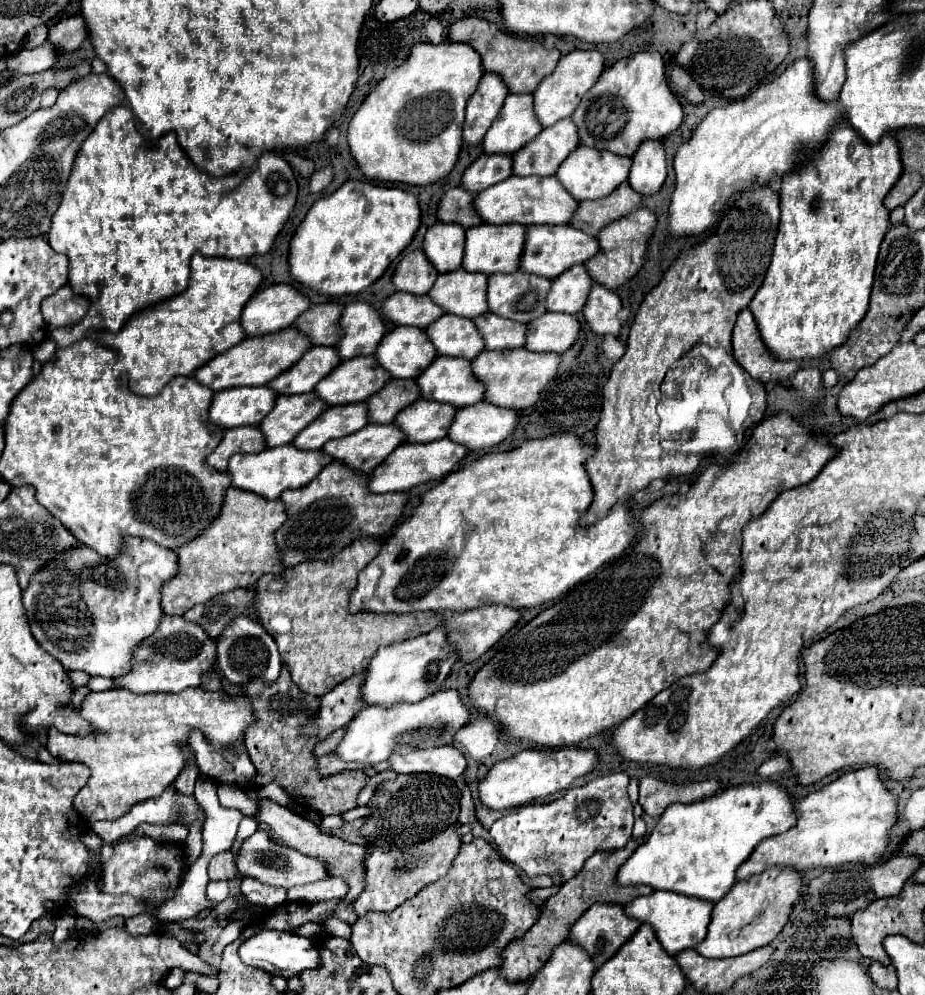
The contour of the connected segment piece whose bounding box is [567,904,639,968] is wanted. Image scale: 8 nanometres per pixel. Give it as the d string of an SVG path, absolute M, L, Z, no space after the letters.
M597 904L593 908L589 908L569 930L569 938L567 942L579 944L589 958L593 958L595 968L601 968L619 948L625 940L629 940L633 936L633 932L639 928L637 920L625 918L623 914L623 906L613 906L613 904Z

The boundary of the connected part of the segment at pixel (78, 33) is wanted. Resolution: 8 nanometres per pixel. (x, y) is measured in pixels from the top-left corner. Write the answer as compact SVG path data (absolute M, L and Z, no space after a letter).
M71 16L49 28L49 42L55 46L59 56L75 52L87 38L87 28L81 16Z

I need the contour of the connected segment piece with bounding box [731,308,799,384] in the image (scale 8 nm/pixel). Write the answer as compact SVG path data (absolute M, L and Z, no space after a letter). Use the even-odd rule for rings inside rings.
M749 308L741 310L741 314L737 316L731 344L735 360L763 384L781 382L799 368L797 362L777 362L769 356L767 348L763 346L757 334L757 326Z

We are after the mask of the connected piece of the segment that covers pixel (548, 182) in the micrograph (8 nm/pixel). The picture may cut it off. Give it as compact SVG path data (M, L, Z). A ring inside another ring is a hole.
M517 178L499 182L497 186L489 186L479 192L473 200L473 212L485 224L567 224L577 202L569 192L557 182L557 178Z

